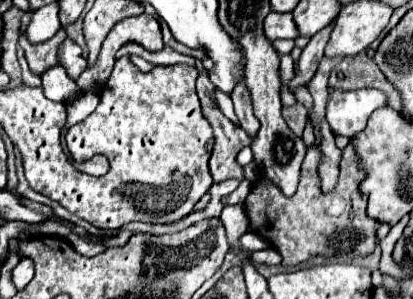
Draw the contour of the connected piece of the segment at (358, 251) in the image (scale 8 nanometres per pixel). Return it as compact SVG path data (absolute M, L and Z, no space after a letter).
M314 143L308 147L308 155L302 165L300 185L292 197L282 195L276 183L258 177L252 183L250 193L244 201L250 227L254 229L256 235L266 239L268 245L282 255L284 267L294 267L314 257L332 257L332 255L346 255L350 259L360 259L370 255L378 245L376 229L380 223L366 215L366 197L358 191L362 173L358 171L358 159L354 155L354 149L350 145L342 149L338 183L328 193L320 189L320 175L318 175L320 161L322 161L322 149L318 143Z

